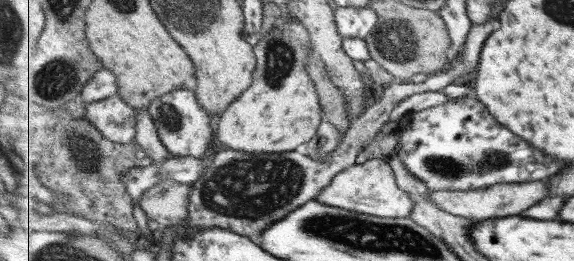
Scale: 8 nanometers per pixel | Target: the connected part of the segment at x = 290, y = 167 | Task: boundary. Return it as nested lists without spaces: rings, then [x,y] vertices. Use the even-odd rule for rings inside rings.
[[[473,24],[462,51],[455,57],[450,69],[428,76],[421,84],[409,81],[395,81],[384,88],[378,103],[369,104],[361,117],[352,119],[351,128],[327,161],[315,160],[303,150],[285,151],[284,153],[250,153],[226,148],[214,154],[198,181],[191,186],[189,219],[186,226],[180,226],[180,234],[191,236],[204,228],[219,227],[241,236],[253,239],[258,245],[260,234],[271,224],[284,219],[301,205],[314,200],[325,187],[344,169],[356,163],[360,151],[374,139],[389,121],[391,113],[403,99],[417,93],[442,91],[452,85],[460,76],[477,71],[480,51],[484,47],[490,29],[486,25]]]

